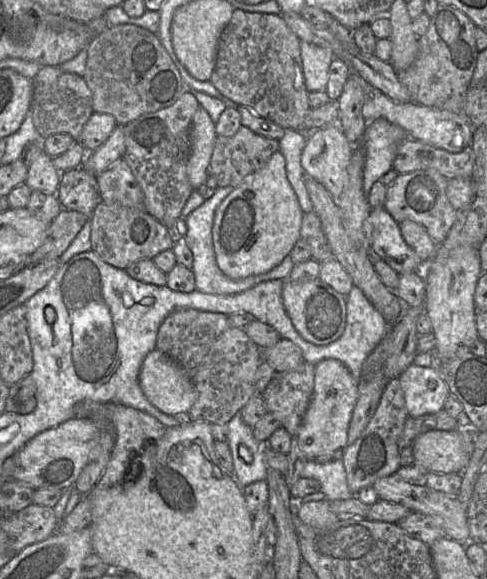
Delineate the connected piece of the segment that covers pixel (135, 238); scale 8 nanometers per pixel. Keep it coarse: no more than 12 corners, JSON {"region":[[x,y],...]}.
{"region":[[101,202],[91,246],[126,270],[173,249],[175,235],[144,208]]}

